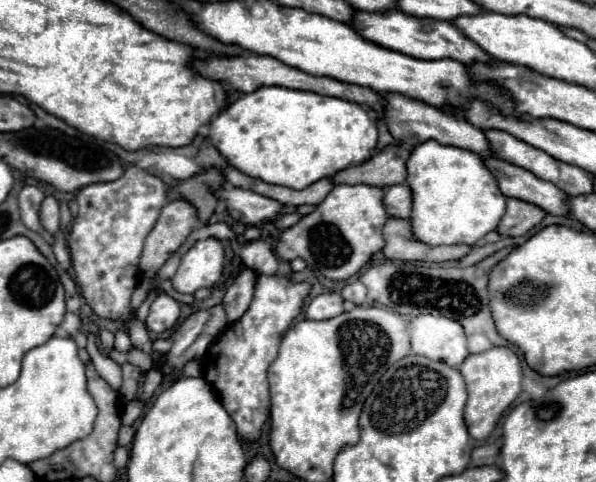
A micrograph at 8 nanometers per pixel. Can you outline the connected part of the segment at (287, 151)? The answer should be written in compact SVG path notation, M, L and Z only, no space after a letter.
M259 87L257 91L239 97L209 123L209 131L211 145L233 167L249 177L291 189L305 189L319 179L333 177L337 171L365 163L377 145L377 127L359 103L337 97L323 97L311 91L289 91L285 87Z

